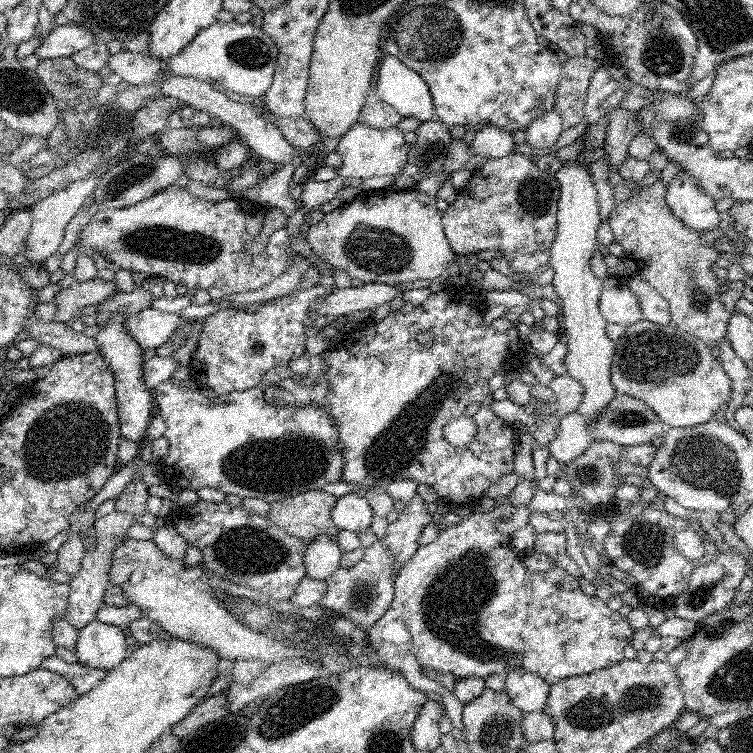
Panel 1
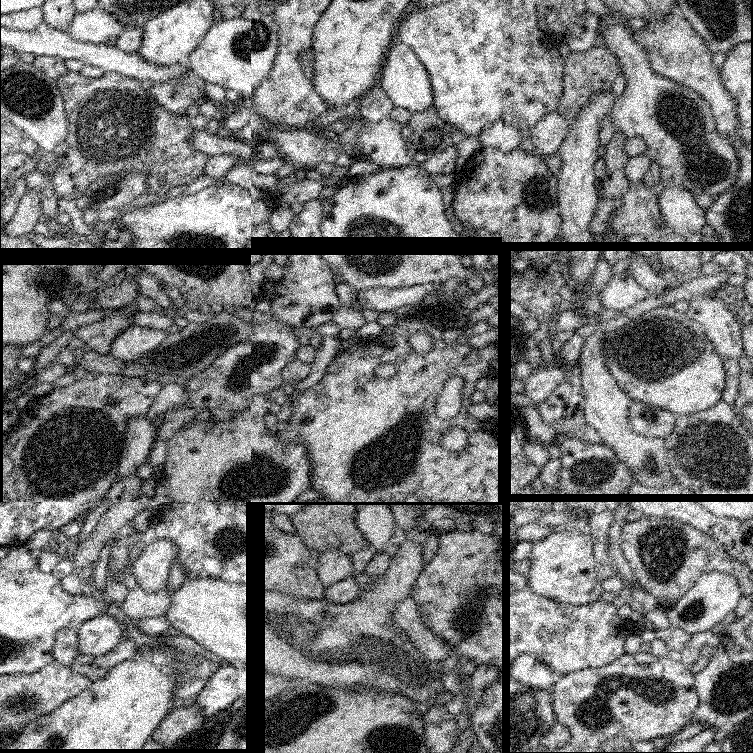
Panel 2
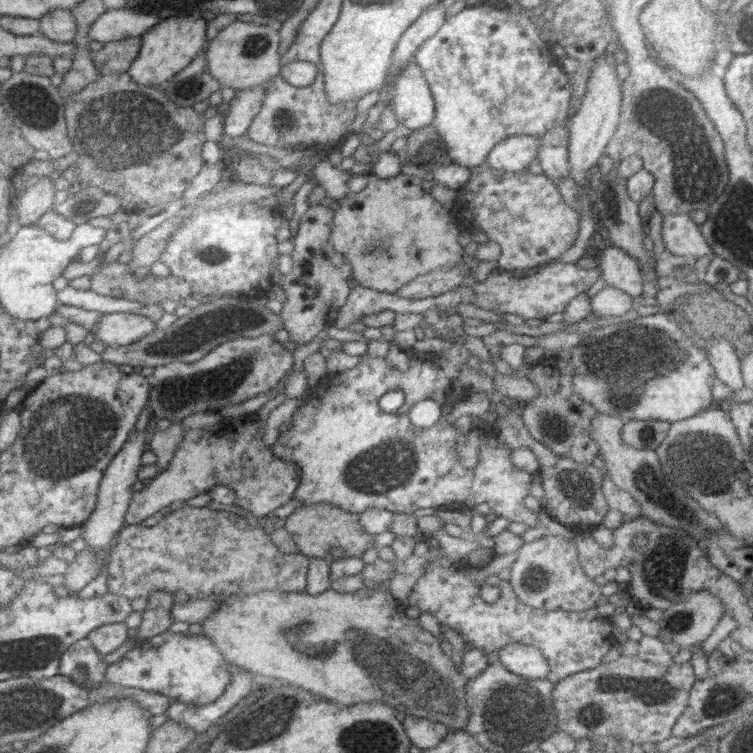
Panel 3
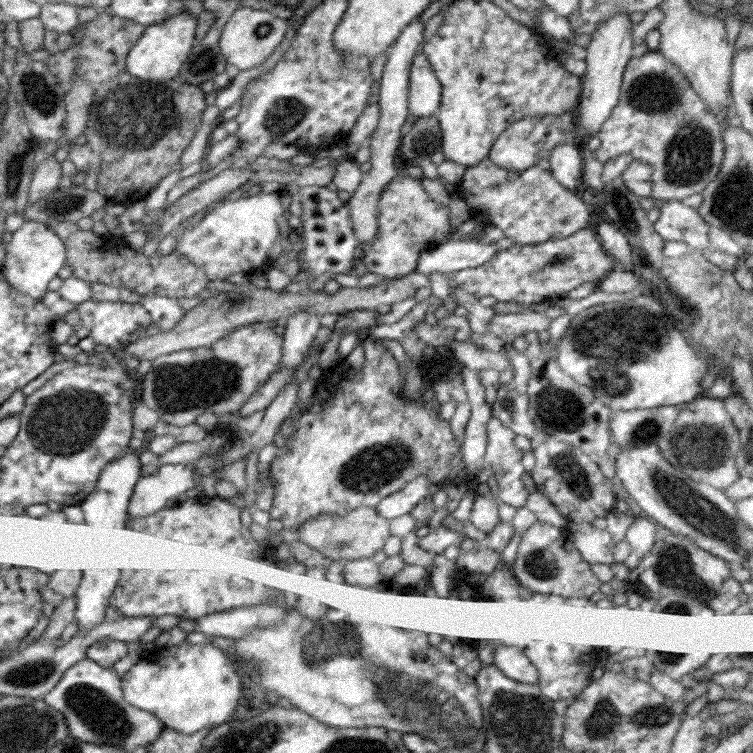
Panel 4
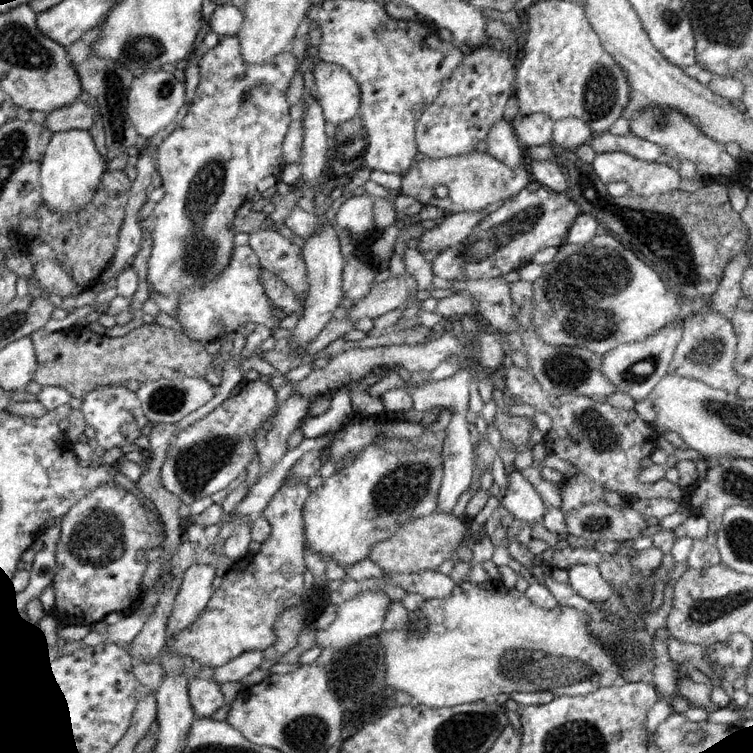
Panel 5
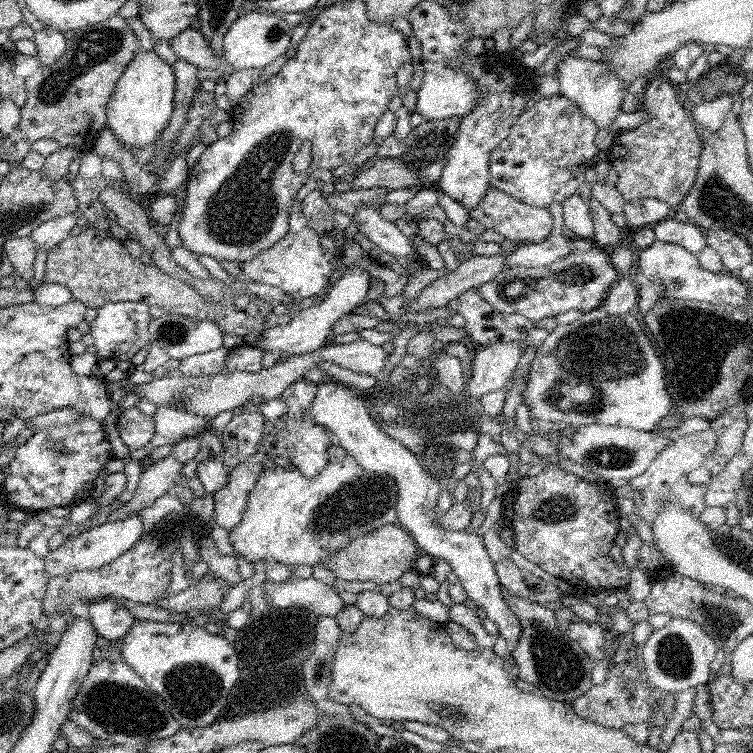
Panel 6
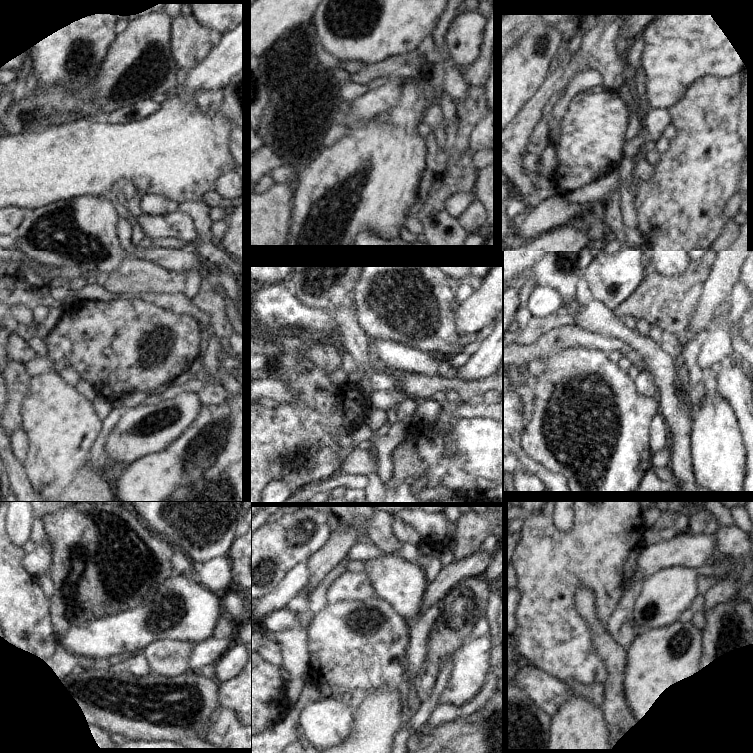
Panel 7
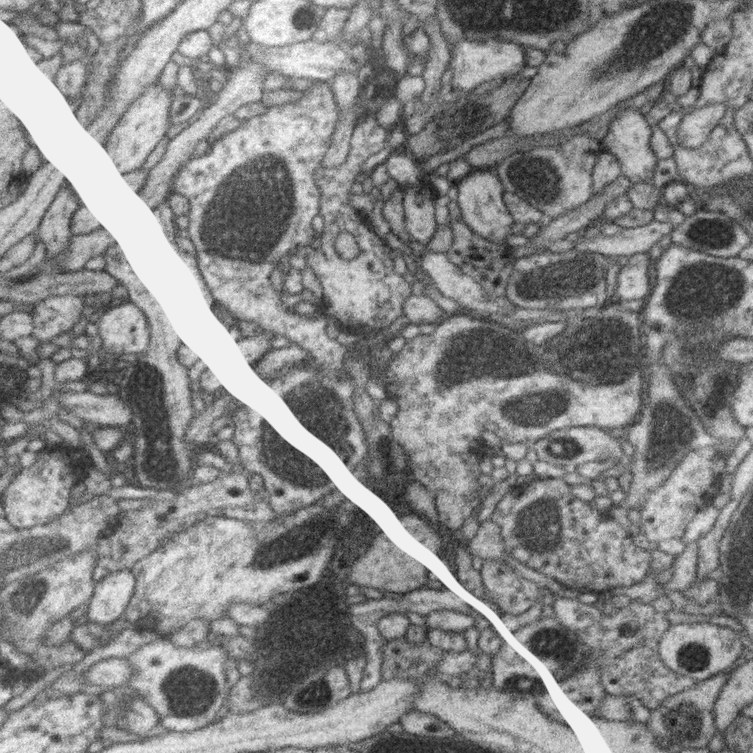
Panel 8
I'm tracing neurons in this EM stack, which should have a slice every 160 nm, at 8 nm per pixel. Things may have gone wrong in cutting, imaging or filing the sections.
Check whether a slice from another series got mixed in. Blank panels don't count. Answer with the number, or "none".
none

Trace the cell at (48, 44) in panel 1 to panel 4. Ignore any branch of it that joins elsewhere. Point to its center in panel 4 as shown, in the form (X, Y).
(146, 9)

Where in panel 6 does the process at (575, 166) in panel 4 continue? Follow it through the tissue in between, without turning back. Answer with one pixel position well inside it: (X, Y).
(576, 214)

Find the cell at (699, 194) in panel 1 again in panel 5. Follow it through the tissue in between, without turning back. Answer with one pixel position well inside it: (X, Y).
(647, 179)

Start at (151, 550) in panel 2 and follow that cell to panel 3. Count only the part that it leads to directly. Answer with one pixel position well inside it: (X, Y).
(157, 617)

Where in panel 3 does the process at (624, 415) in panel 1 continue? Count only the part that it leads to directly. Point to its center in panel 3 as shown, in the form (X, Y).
(643, 435)

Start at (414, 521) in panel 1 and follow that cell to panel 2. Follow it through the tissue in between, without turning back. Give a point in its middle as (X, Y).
(353, 645)

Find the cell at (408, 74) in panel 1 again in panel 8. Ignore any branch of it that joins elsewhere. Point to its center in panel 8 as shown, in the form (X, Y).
(474, 62)

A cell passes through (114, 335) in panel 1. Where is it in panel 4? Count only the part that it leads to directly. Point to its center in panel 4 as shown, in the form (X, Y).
(106, 512)

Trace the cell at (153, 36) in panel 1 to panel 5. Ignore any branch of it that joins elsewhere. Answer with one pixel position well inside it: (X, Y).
(73, 166)

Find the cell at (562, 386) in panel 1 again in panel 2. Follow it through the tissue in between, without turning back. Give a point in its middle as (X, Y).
(539, 385)

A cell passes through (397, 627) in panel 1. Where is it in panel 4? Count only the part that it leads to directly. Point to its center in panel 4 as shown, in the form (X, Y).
(565, 660)

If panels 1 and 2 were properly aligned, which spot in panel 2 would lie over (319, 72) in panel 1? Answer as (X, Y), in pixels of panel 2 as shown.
(318, 58)

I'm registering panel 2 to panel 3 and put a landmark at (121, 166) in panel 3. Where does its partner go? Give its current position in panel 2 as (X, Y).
(122, 162)

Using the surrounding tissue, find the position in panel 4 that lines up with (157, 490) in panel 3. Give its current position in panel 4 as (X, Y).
(158, 478)

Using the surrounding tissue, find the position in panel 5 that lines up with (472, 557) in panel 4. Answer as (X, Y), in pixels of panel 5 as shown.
(529, 536)

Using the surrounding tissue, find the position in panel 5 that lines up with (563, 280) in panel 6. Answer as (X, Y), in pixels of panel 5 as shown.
(523, 226)

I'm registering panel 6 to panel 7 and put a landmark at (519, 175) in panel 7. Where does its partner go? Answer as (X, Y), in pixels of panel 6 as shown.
(133, 477)

